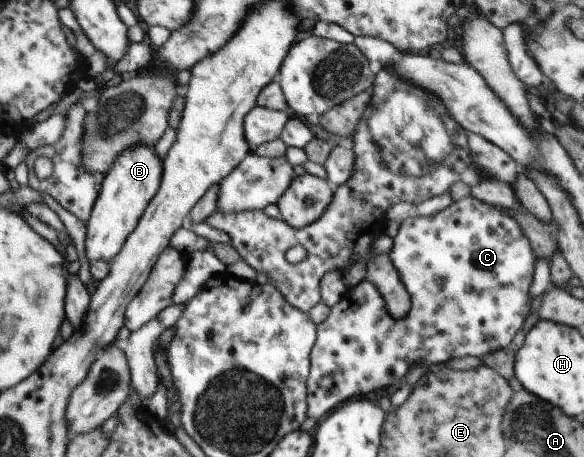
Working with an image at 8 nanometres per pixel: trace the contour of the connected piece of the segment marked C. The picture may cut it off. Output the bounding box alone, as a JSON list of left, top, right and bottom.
[307,196,538,423]

